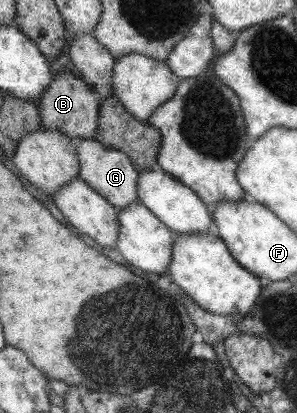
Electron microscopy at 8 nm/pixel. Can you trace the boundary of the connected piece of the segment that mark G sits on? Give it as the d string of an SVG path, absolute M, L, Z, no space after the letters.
M90 139L75 141L77 150L78 177L80 177L90 188L94 188L114 208L120 209L130 203L138 201L137 182L139 170L130 162L125 152L115 149L108 149L101 143Z

